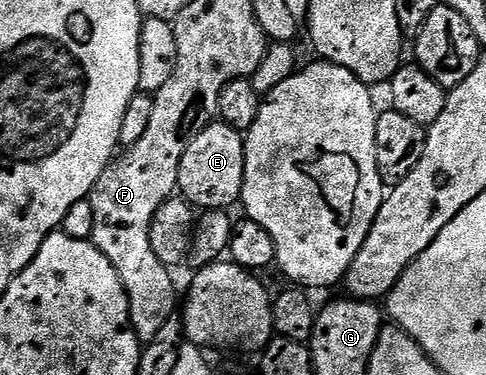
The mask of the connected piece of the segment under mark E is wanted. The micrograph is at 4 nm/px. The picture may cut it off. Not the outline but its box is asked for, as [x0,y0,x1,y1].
[178,122,245,210]

